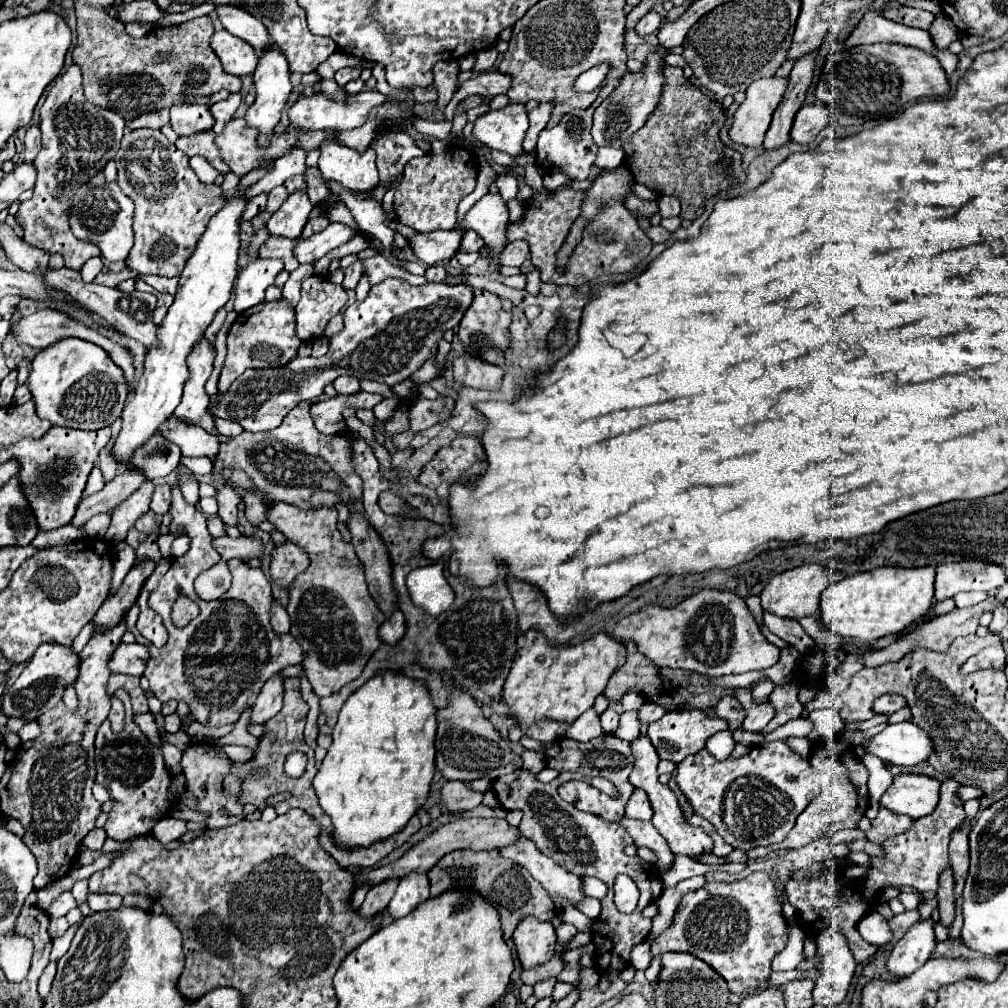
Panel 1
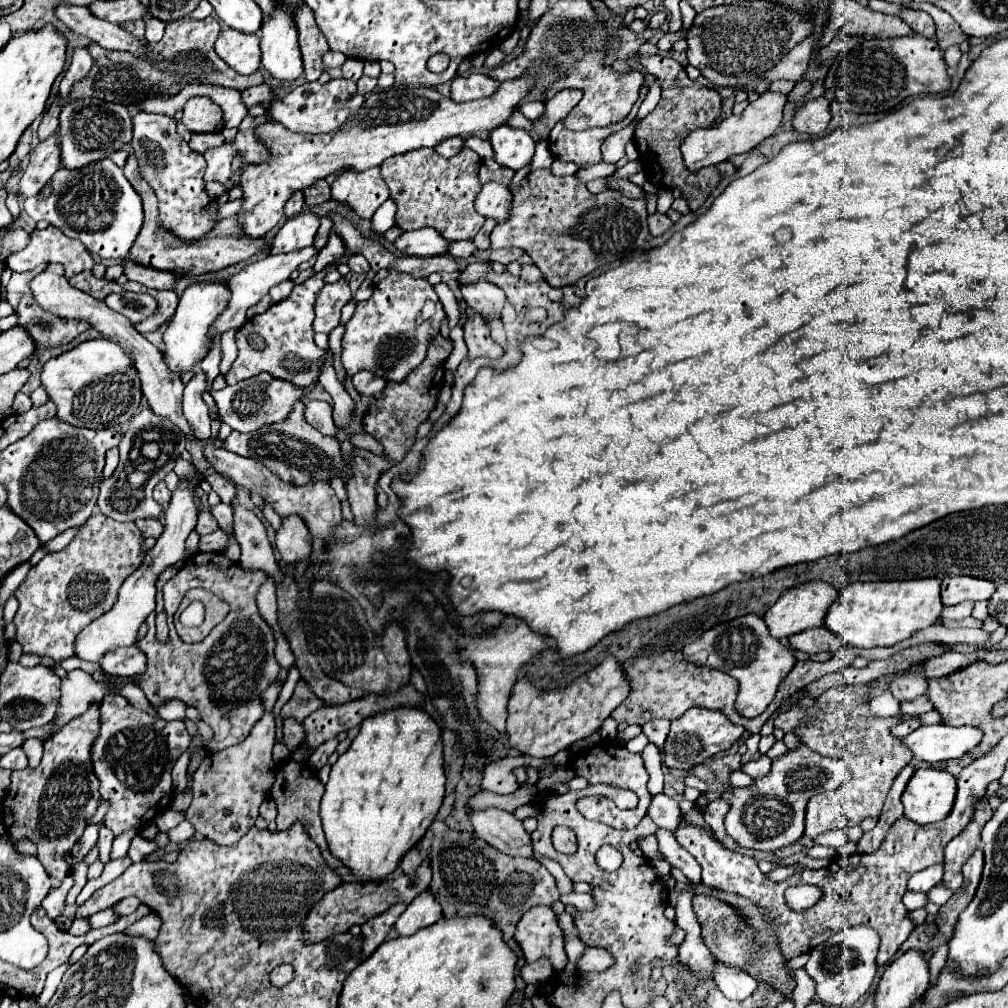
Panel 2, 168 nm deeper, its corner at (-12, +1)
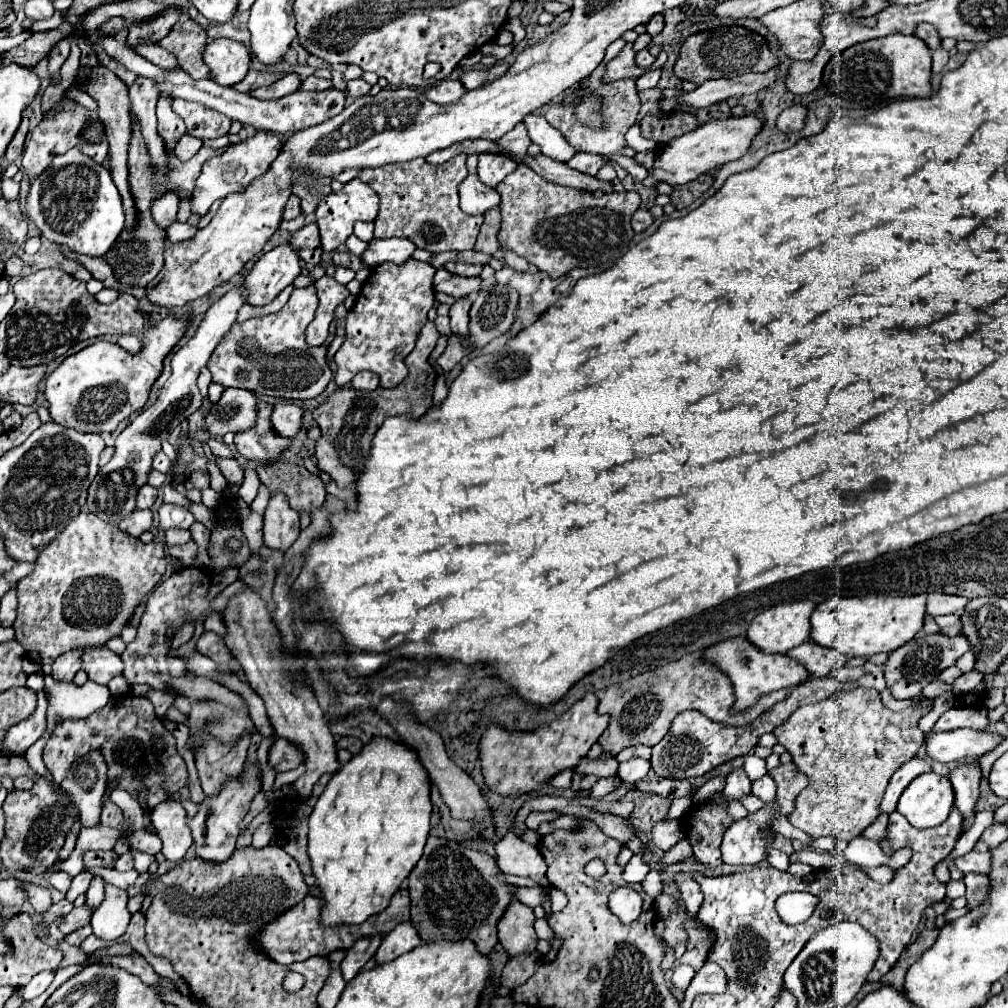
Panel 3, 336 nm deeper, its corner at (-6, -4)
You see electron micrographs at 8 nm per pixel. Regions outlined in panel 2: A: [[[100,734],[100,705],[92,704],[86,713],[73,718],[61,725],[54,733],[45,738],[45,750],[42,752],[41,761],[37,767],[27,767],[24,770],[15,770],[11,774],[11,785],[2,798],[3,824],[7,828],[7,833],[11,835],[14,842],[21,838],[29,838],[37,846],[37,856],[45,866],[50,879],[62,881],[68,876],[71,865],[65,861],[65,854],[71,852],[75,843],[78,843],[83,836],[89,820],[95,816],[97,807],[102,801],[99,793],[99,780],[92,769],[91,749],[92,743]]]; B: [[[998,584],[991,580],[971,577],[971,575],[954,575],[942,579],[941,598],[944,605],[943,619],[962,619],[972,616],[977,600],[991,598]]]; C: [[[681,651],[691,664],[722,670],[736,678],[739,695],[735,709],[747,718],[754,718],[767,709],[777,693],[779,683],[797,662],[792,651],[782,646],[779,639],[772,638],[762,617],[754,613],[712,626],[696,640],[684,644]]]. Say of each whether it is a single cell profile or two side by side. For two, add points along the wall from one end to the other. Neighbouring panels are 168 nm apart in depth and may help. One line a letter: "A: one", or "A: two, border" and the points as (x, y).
A: one
B: two, border (975, 601), (964, 600), (944, 607)
C: one

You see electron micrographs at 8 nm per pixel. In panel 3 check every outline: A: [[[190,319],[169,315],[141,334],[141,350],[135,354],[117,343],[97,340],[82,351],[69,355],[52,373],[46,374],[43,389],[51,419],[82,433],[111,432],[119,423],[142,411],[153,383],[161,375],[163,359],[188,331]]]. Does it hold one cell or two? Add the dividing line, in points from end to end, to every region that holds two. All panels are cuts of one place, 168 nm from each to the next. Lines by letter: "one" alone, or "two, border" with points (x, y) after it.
A: one

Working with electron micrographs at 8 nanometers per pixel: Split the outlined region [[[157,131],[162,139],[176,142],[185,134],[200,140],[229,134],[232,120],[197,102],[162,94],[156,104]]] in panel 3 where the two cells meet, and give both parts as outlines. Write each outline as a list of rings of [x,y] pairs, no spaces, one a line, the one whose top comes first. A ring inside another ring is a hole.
[[[162,94],[156,104],[157,131],[162,139],[176,142],[186,134],[183,119],[171,108],[171,97]]]
[[[171,98],[171,108],[183,119],[186,134],[194,138],[204,140],[229,134],[232,120],[222,113],[181,98]]]

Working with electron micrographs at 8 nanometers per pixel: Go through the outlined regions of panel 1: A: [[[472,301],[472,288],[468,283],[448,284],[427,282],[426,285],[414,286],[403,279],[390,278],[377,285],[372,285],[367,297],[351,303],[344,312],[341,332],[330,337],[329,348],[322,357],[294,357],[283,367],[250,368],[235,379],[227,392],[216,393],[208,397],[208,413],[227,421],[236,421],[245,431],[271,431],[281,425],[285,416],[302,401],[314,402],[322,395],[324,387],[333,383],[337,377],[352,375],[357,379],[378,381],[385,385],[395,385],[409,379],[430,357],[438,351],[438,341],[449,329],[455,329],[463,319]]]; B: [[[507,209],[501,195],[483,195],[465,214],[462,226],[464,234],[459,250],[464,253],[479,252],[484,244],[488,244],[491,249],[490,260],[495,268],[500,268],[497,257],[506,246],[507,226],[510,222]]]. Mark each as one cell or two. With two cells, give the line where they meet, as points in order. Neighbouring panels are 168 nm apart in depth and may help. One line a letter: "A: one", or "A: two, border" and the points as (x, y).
A: one
B: two, border (464, 230), (471, 228), (485, 243)

